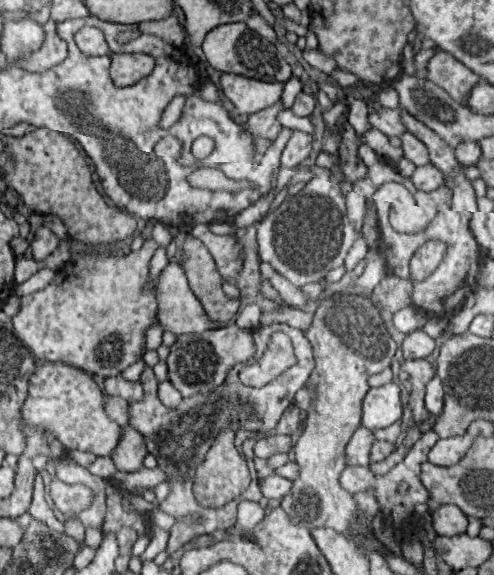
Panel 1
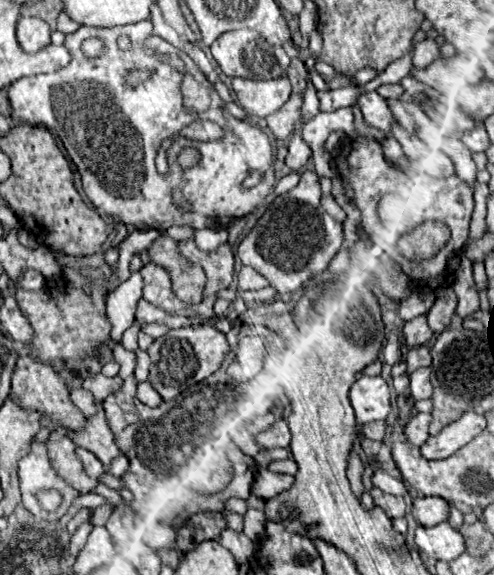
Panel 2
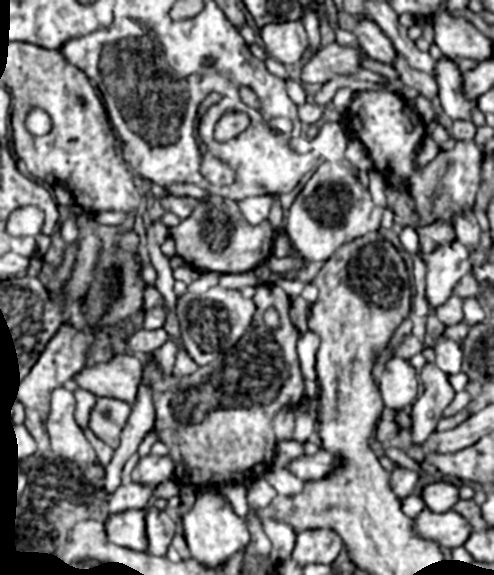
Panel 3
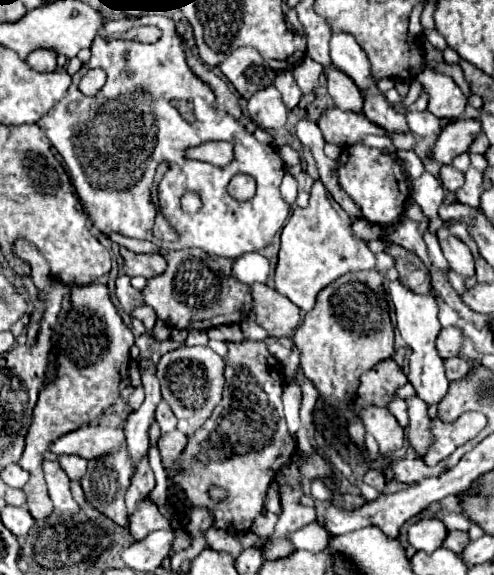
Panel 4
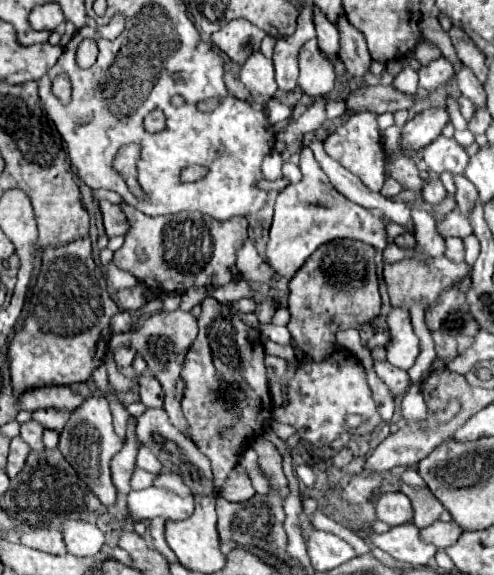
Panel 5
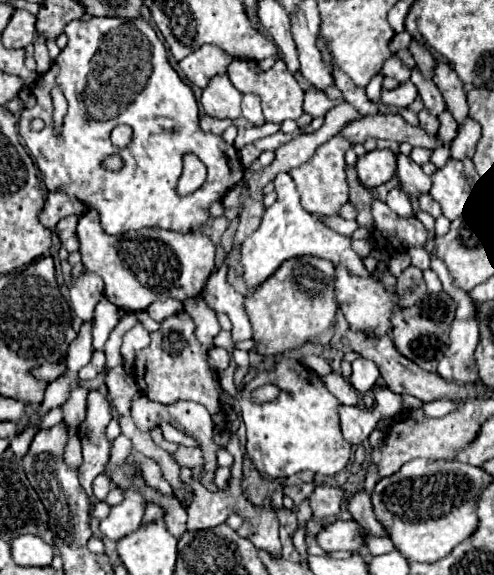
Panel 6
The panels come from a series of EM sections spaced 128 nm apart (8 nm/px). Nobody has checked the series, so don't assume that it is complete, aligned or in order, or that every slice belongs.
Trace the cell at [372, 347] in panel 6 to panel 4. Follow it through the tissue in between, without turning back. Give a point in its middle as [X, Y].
[455, 367]

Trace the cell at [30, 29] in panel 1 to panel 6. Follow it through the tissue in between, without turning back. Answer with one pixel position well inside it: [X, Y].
[20, 33]

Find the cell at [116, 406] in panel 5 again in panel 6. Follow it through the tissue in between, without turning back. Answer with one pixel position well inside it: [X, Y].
[74, 410]

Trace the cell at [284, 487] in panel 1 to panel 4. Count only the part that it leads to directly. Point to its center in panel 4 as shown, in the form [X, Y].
[390, 512]

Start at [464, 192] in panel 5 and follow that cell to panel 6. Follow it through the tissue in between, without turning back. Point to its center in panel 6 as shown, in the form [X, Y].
[427, 203]

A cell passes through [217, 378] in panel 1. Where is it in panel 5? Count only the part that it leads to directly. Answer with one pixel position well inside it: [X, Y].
[163, 341]

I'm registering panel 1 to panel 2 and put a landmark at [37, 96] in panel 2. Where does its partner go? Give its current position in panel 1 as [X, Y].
[30, 89]

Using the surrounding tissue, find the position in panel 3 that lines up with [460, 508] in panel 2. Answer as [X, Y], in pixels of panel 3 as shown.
[479, 496]

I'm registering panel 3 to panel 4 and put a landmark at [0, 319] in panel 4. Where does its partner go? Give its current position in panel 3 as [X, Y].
[20, 241]

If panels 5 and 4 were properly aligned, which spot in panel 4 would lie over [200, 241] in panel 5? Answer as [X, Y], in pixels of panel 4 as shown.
[213, 271]

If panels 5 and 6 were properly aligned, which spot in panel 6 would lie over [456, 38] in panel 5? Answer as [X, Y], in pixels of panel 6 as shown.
[423, 67]

